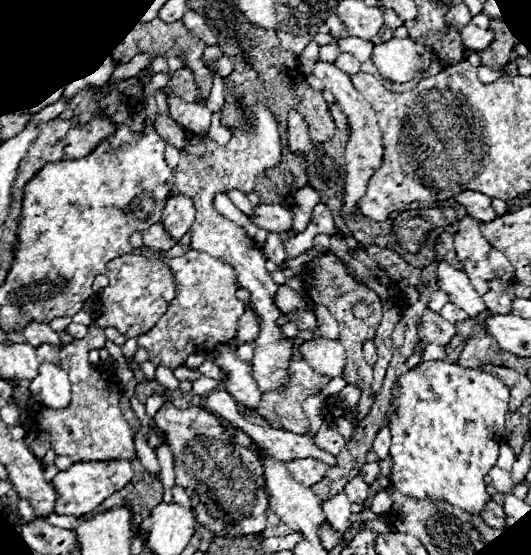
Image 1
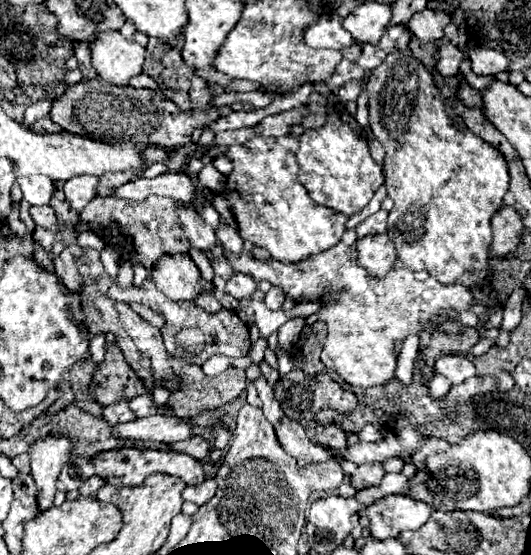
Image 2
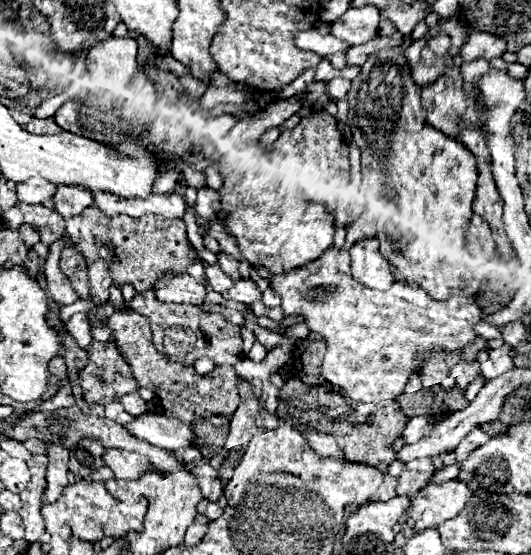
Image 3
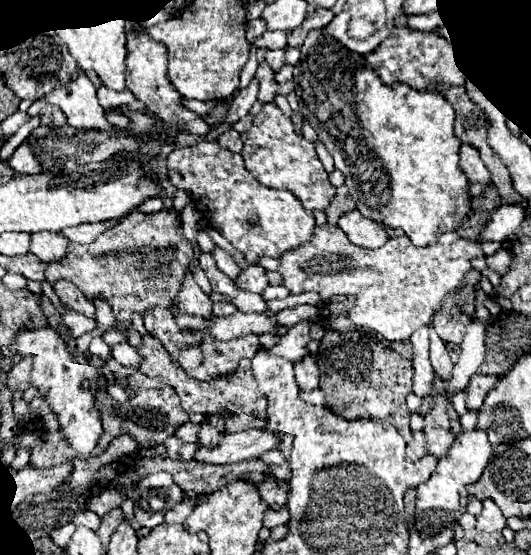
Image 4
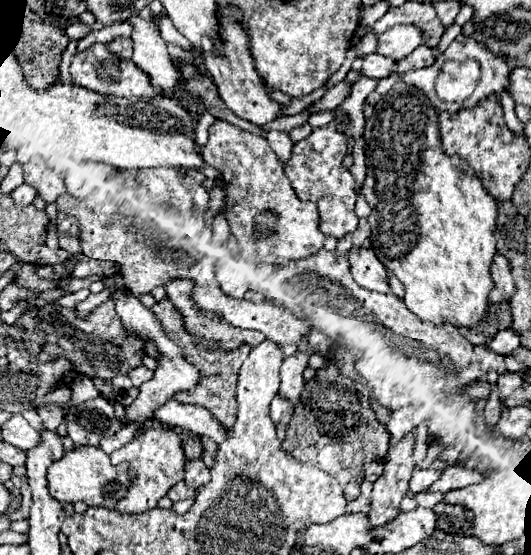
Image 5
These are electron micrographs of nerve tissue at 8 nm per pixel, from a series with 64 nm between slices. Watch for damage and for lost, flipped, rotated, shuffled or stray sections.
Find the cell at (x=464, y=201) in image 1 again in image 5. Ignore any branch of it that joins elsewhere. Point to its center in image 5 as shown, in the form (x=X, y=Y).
(x=182, y=492)

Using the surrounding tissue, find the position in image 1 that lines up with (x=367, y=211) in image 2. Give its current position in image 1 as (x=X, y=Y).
(x=153, y=250)

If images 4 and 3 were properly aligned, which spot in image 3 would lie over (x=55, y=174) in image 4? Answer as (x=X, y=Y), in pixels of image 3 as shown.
(x=98, y=139)

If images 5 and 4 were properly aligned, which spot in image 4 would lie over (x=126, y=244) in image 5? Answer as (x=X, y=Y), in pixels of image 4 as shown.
(x=122, y=291)

